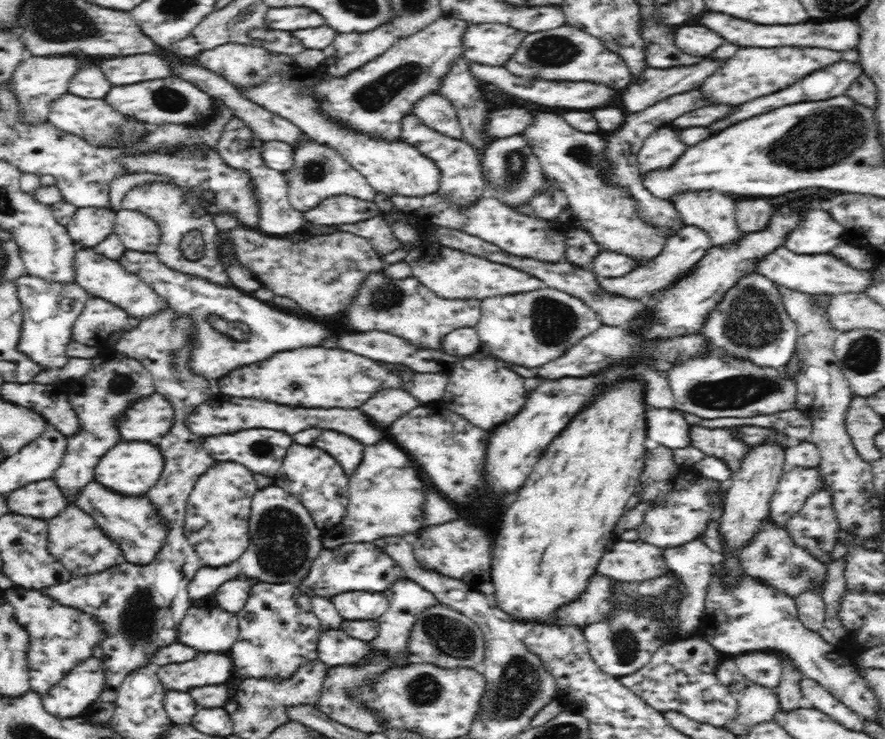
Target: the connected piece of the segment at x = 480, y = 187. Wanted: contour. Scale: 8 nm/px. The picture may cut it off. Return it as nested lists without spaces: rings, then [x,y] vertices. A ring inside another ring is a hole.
[[[410,112],[402,117],[401,123],[402,140],[414,146],[423,156],[430,157],[430,160],[434,161],[440,169],[439,191],[436,193],[448,197],[456,205],[469,205],[478,197],[487,194],[478,153],[463,138],[455,139],[440,134]]]

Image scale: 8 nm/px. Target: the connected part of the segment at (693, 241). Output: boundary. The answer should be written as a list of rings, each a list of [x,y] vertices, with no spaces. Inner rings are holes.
[[[684,225],[680,231],[670,235],[670,238],[666,240],[664,252],[658,254],[654,260],[637,266],[632,272],[622,276],[622,278],[614,278],[614,280],[610,278],[608,280],[607,278],[597,277],[599,288],[601,288],[601,292],[607,292],[608,294],[643,300],[650,297],[654,292],[666,288],[670,282],[676,280],[678,274],[682,274],[682,272],[692,268],[710,247],[712,247],[711,240],[701,228]]]

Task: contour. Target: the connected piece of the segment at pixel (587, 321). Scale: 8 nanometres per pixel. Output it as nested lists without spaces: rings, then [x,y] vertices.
[[[554,288],[532,292],[492,296],[481,300],[480,322],[475,326],[484,352],[490,352],[504,362],[514,362],[526,368],[548,364],[562,356],[582,337],[602,327],[600,315],[578,297]]]

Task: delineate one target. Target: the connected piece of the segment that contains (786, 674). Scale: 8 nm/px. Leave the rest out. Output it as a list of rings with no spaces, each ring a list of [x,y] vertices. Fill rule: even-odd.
[[[786,655],[786,662],[783,662],[780,684],[774,691],[779,696],[779,708],[782,712],[794,711],[807,705],[801,690],[800,681],[803,679],[801,671],[793,664],[793,660]]]

